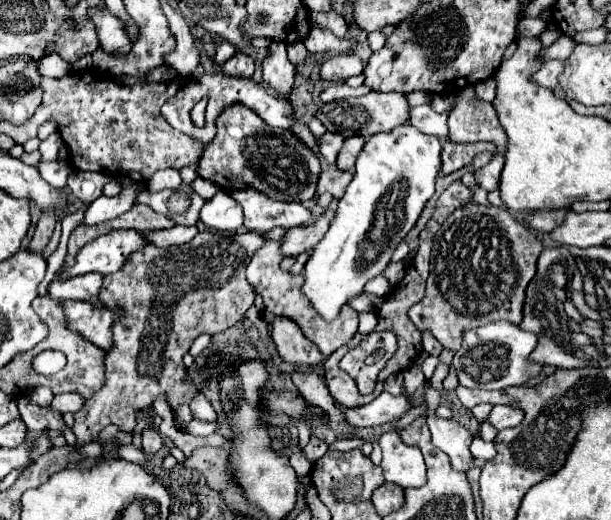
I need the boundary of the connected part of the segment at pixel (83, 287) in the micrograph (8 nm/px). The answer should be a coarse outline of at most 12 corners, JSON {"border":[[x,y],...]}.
{"border":[[103,274],[53,280],[55,300],[89,300],[99,294]]}

